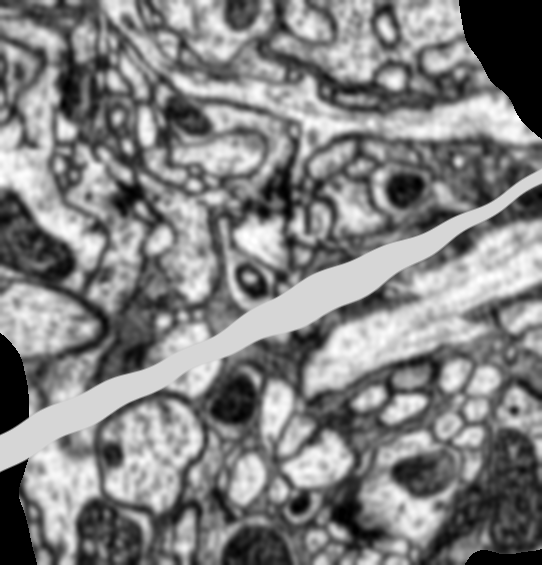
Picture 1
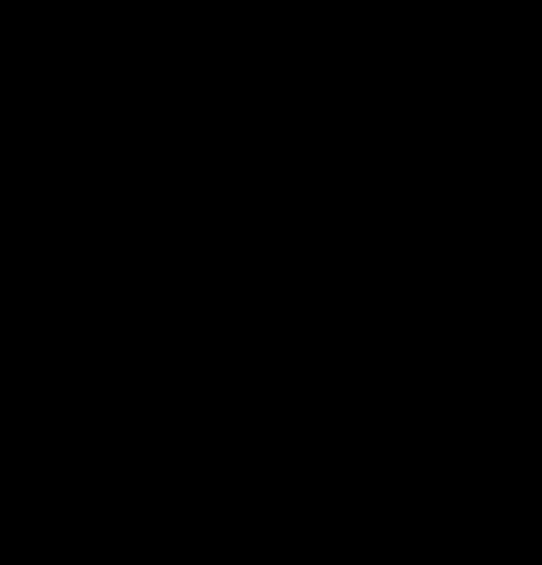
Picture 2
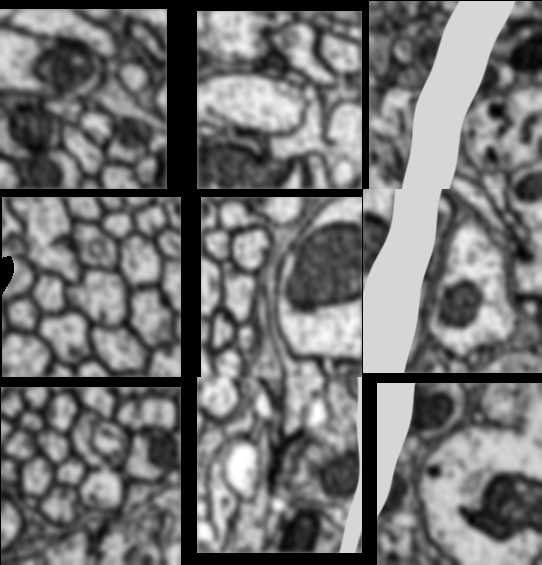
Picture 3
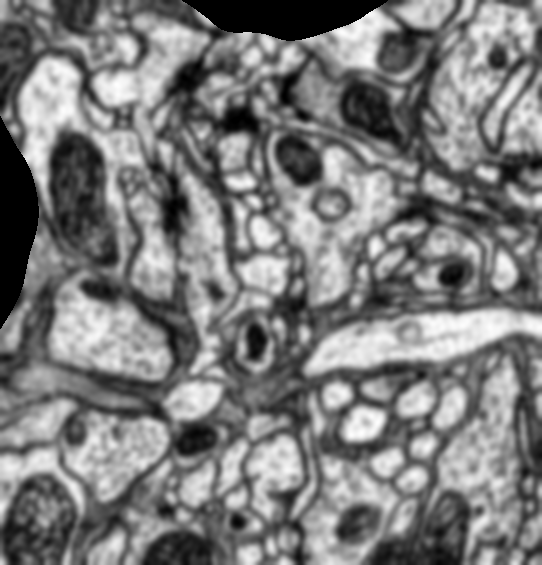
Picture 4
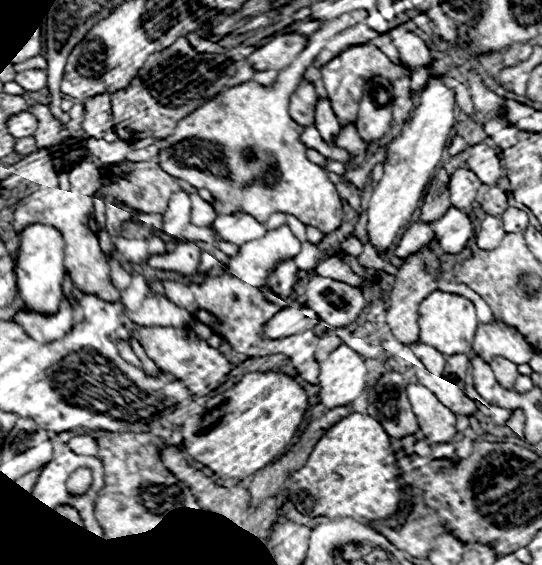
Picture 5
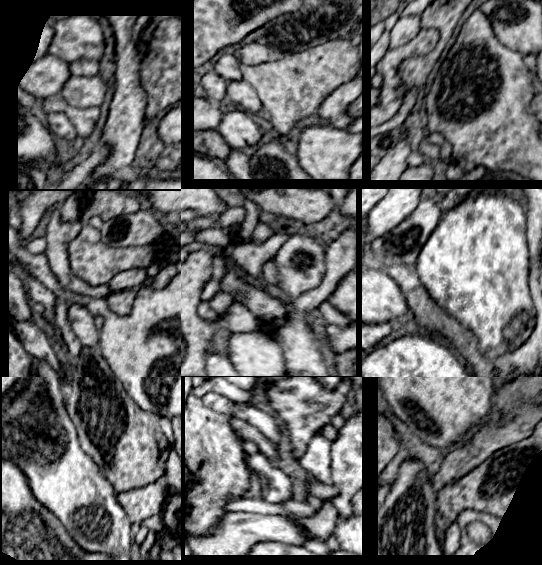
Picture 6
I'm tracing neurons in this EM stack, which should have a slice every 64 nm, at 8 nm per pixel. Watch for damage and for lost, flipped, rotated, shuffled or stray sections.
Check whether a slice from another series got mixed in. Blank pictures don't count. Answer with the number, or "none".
3

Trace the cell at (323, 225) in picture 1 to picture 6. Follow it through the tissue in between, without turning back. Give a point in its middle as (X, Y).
(122, 280)

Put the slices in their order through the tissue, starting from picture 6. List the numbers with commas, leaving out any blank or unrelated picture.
6, 5, 4, 1

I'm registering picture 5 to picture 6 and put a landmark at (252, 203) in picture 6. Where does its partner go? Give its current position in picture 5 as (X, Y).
(392, 262)

